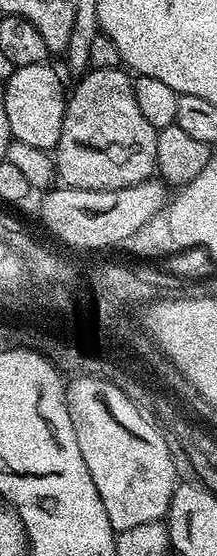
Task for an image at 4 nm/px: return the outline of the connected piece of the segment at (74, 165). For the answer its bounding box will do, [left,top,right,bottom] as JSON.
[54,67,158,189]

